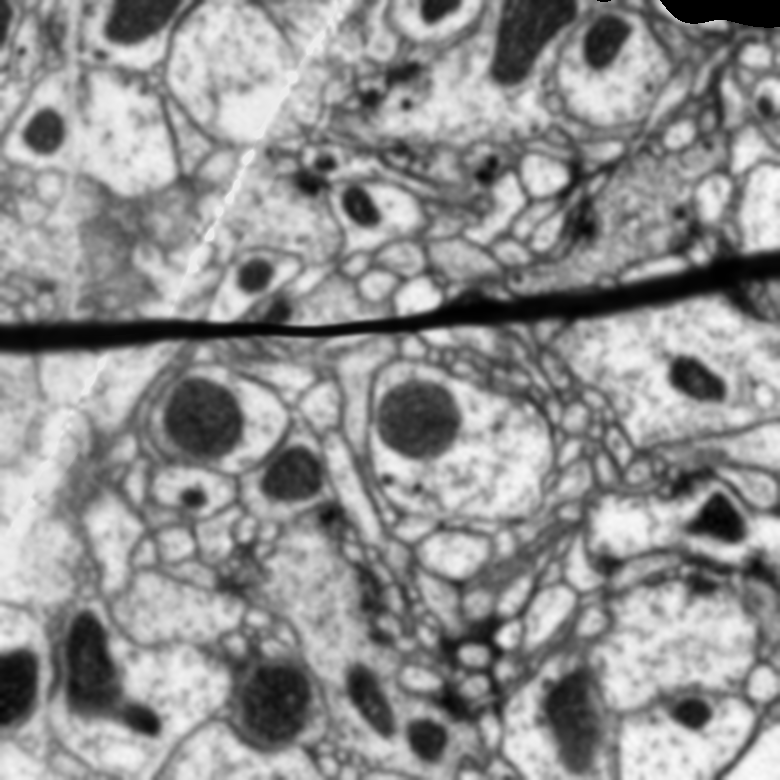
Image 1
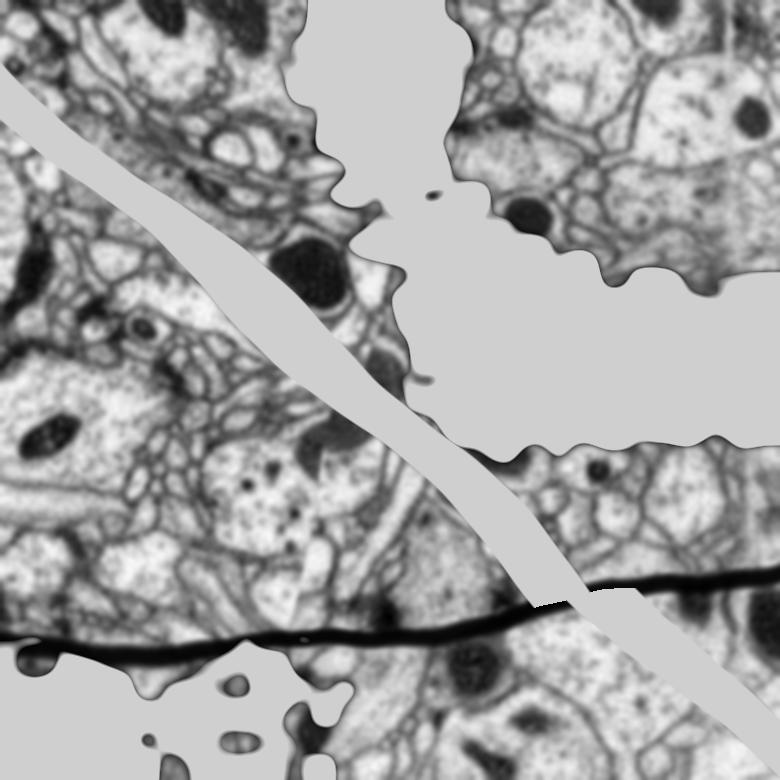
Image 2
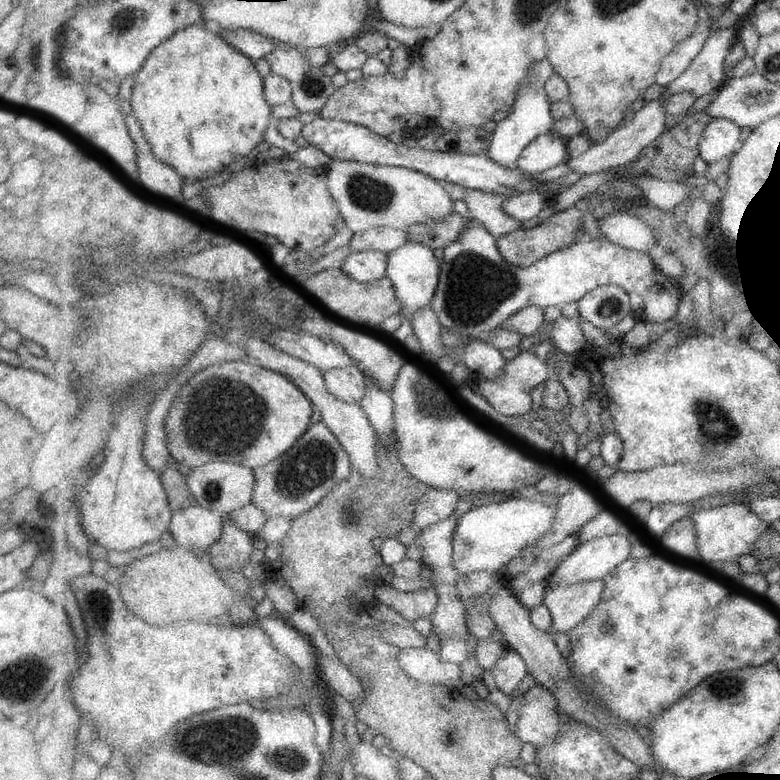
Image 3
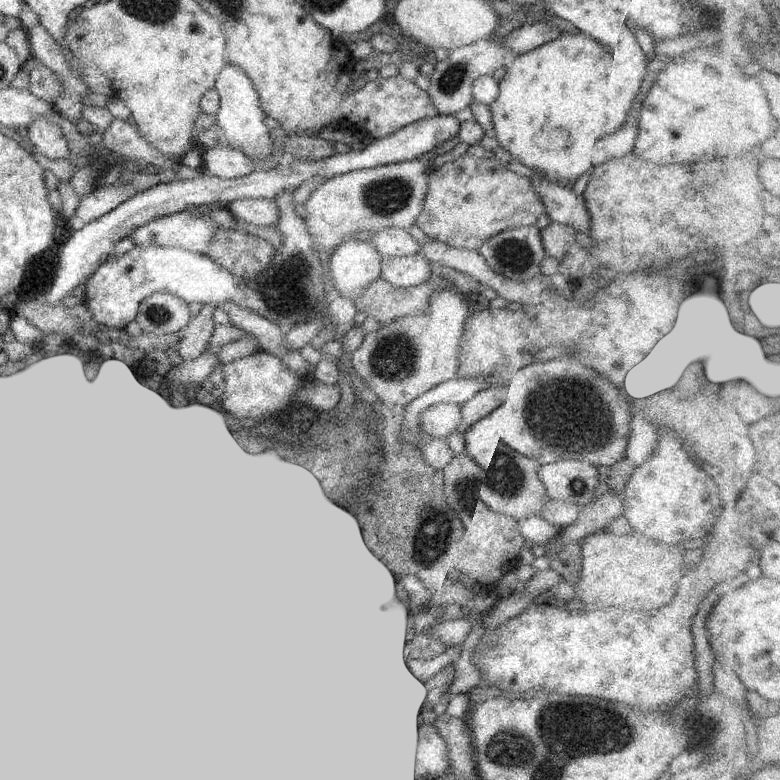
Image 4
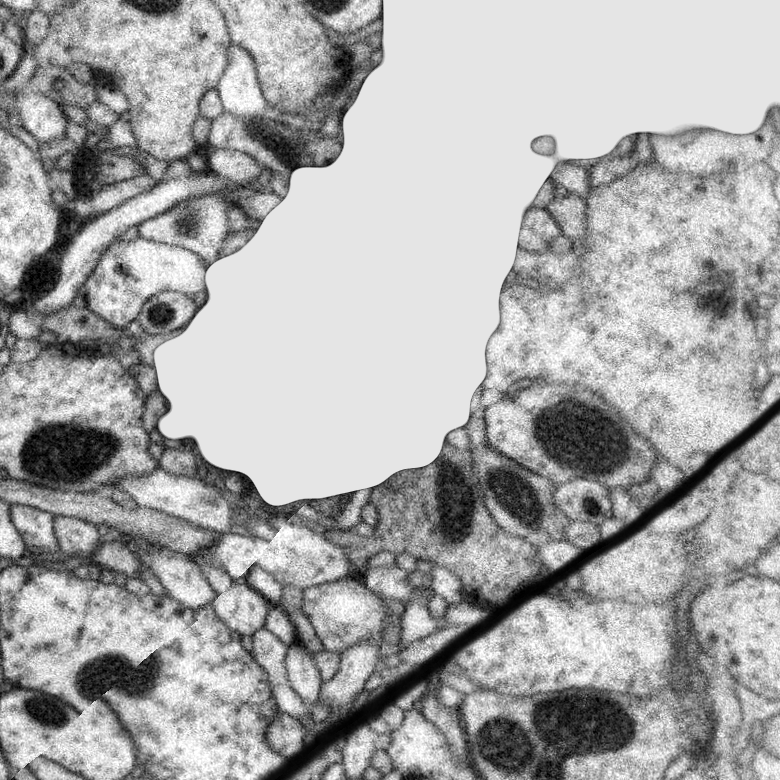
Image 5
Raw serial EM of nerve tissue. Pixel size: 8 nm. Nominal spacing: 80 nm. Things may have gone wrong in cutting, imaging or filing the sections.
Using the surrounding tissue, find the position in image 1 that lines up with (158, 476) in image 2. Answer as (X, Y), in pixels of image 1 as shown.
(593, 434)

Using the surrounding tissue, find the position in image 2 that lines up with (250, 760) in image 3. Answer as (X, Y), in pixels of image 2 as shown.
(521, 743)

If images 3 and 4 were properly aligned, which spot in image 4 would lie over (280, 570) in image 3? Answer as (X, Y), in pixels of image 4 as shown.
(510, 561)

